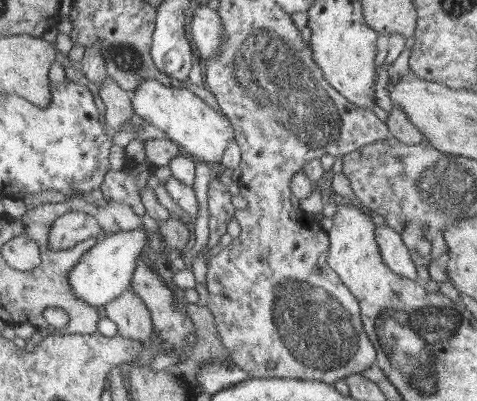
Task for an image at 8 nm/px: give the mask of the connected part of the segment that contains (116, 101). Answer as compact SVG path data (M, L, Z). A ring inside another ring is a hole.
M110 76L100 88L107 112L105 114L106 123L120 131L128 120L134 118L136 114L134 109L134 92L124 90L116 79Z

